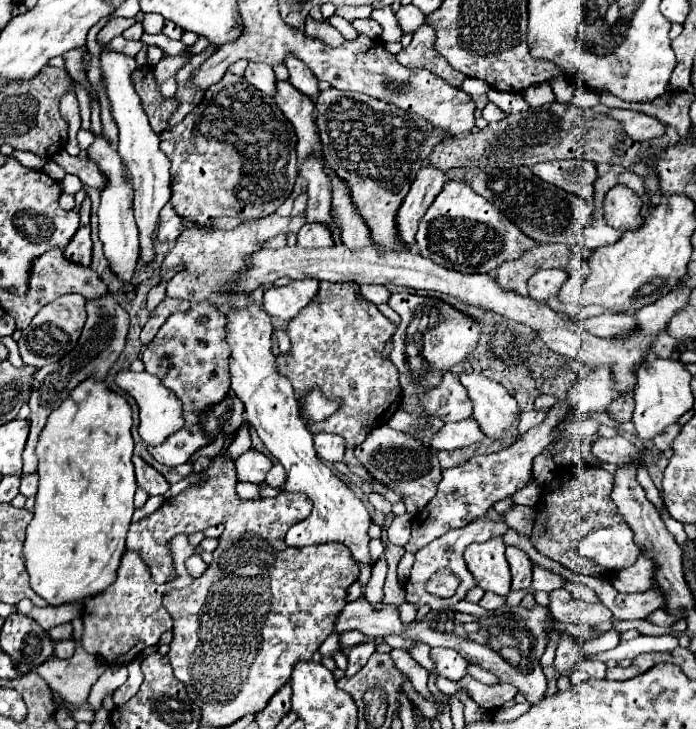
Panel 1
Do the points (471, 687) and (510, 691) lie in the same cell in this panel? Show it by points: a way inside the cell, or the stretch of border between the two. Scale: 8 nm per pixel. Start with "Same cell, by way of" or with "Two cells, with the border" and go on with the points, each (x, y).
Same cell, by way of (491, 693)

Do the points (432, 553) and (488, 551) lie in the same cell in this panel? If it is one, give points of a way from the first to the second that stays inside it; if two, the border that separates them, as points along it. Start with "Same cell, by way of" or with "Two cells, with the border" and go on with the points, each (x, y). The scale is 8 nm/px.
Two cells, with the border (476, 585), (475, 579), (472, 577), (471, 572), (469, 572), (464, 559), (465, 550), (471, 544), (483, 543), (491, 540), (491, 538), (502, 536)

